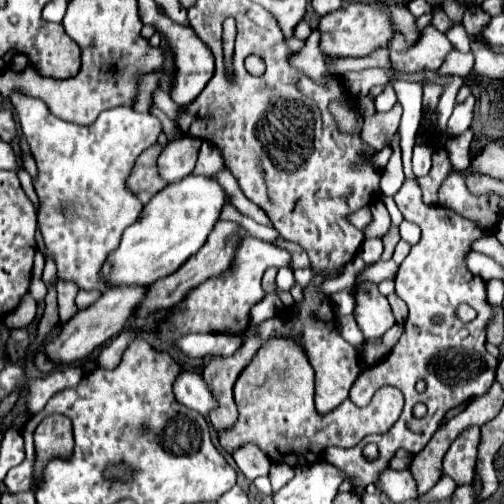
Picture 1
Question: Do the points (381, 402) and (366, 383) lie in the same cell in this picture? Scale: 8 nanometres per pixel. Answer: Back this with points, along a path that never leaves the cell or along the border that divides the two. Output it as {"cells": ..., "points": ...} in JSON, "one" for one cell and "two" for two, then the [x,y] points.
{"cells":"two","points":[[391,428],[401,417],[404,408],[404,396],[397,387],[381,387],[374,394],[371,402],[365,407],[360,407],[351,399],[348,399]]}

